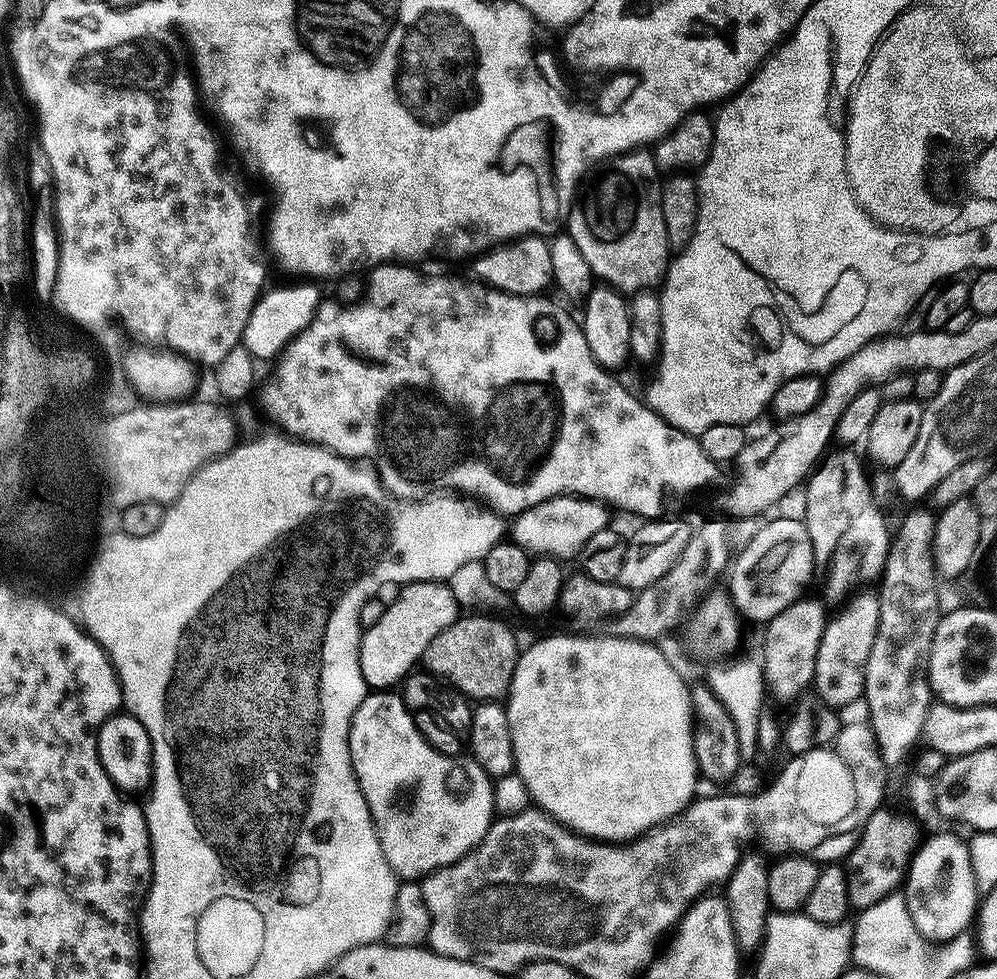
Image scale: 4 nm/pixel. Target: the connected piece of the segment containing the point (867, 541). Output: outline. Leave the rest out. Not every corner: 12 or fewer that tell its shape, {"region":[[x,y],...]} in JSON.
{"region":[[855,451],[809,475],[802,519],[832,544],[826,592],[881,579],[890,534]]}

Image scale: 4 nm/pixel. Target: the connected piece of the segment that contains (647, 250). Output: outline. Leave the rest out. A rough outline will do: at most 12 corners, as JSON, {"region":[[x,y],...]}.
{"region":[[633,150],[593,167],[566,234],[621,294],[668,271],[662,172]]}

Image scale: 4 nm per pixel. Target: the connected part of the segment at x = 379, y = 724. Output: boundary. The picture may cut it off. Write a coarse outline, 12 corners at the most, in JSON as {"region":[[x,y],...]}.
{"region":[[392,690],[346,734],[386,862],[420,882],[494,819],[494,780]]}

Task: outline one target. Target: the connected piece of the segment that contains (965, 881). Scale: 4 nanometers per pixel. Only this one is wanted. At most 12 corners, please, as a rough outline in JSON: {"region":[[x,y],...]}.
{"region":[[932,836],[903,885],[933,942],[969,931],[978,885],[968,845]]}

